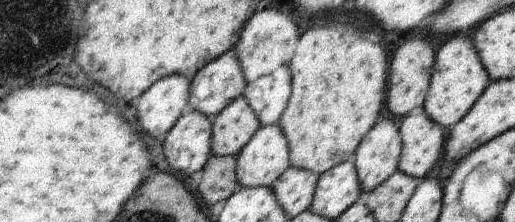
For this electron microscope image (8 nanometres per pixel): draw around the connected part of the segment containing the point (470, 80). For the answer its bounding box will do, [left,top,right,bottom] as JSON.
[420,35,491,129]

